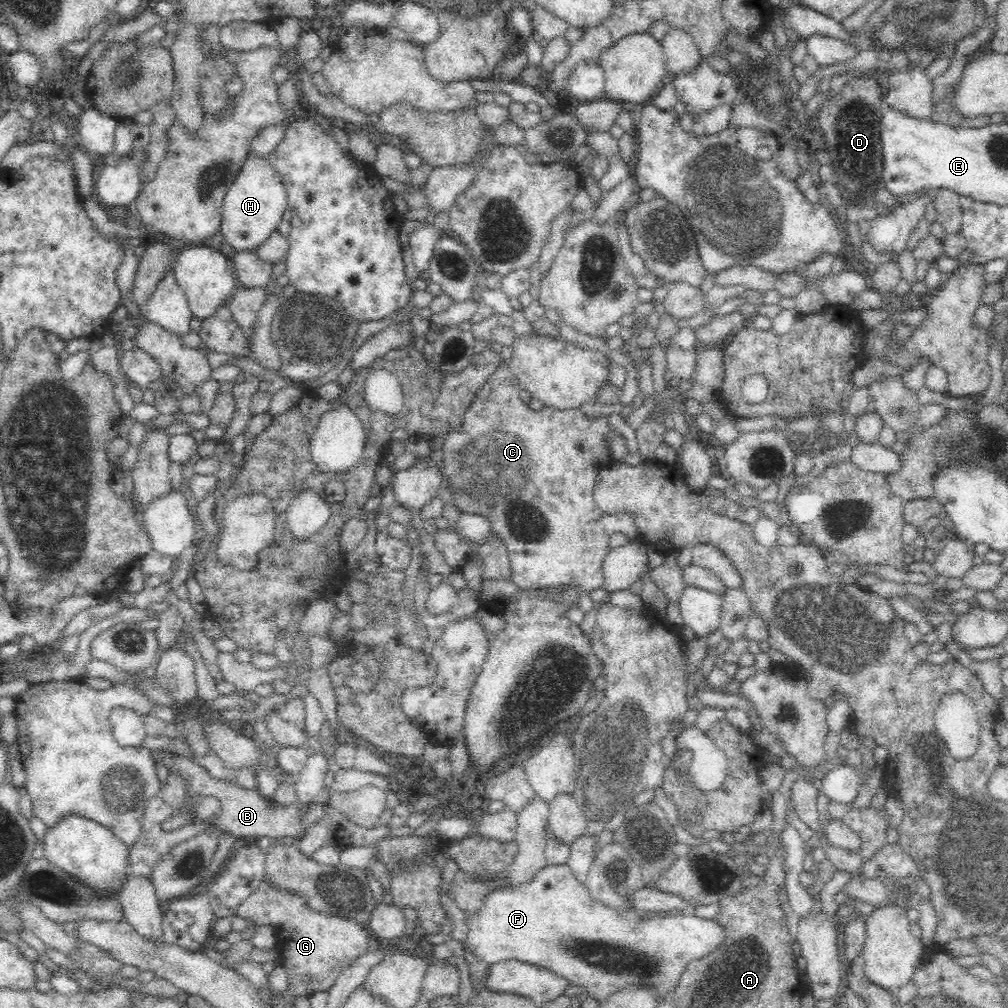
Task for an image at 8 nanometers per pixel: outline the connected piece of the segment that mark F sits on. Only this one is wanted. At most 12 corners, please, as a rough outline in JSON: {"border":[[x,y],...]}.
{"border":[[567,864],[466,914],[470,952],[598,1004],[670,1001],[726,934],[605,906]]}

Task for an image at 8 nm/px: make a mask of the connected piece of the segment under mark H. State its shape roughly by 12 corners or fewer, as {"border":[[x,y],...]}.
{"border":[[250,152],[228,187],[218,230],[256,251],[287,208],[282,178]]}

